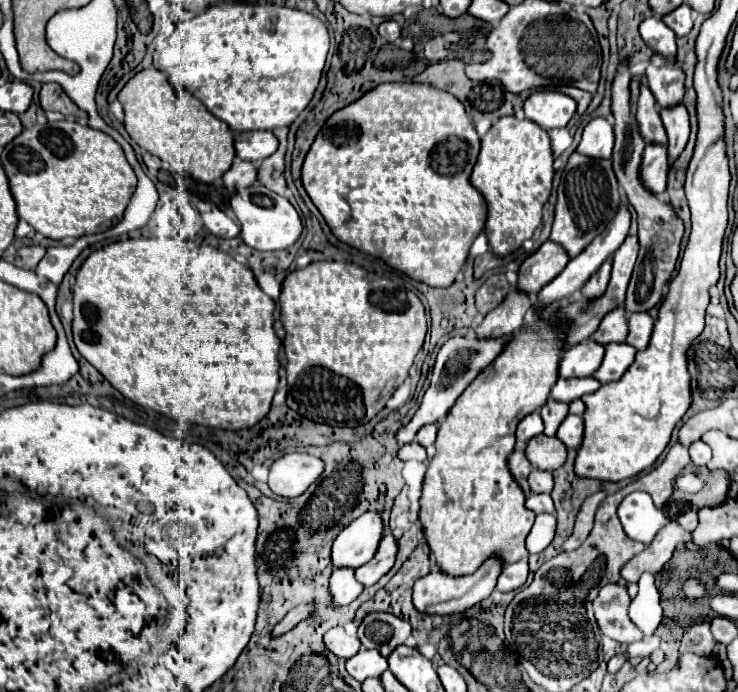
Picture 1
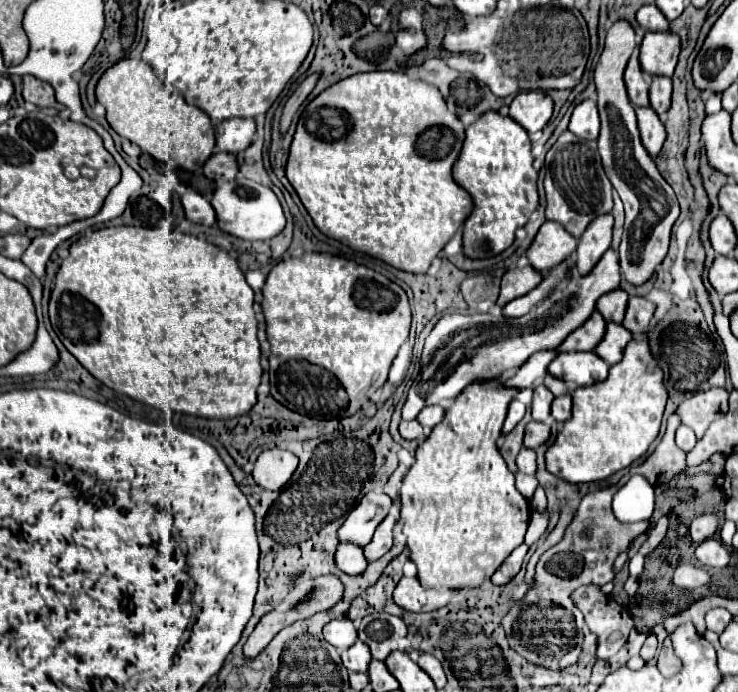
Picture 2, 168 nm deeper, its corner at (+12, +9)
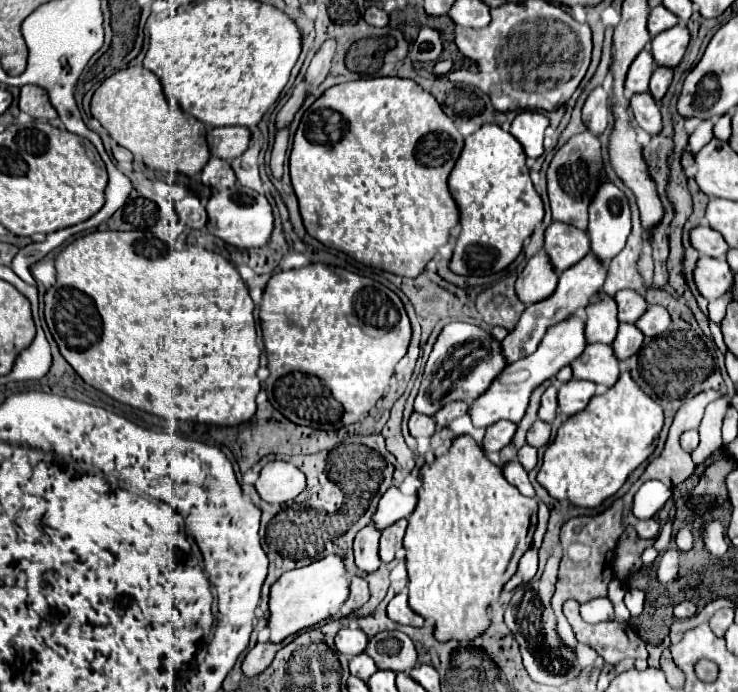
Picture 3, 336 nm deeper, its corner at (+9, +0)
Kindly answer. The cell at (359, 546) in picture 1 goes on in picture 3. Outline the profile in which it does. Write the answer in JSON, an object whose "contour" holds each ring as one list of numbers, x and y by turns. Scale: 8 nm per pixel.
{"contour":[[389,487,379,501,377,513,373,515,373,523,379,529,389,527,393,521,409,517,417,505,417,495,403,495,397,487]]}

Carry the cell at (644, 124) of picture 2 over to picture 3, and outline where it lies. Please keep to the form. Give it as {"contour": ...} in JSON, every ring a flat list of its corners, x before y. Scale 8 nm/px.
{"contour":[[635,93,631,97,631,109,635,115,635,121,641,129,645,129,649,135,655,135,661,131,661,113,651,97,651,93]]}

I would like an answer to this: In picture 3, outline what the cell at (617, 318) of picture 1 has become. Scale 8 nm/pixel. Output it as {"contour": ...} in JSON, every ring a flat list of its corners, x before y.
{"contour":[[623,289,615,295,615,301,619,305,619,321,621,323,635,323,645,311,647,301,641,293,635,293,633,289]]}

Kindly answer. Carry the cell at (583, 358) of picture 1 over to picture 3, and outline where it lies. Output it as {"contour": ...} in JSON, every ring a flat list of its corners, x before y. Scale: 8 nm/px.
{"contour":[[599,293,597,301,587,305,587,327,585,337,587,343,613,343,619,327,617,305,615,299,607,293]]}

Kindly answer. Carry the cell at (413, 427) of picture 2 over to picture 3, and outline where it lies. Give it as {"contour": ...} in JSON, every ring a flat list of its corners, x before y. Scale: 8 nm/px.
{"contour":[[413,413,409,417,409,431,413,437,421,439,421,437,431,437,435,433,435,419,423,413]]}

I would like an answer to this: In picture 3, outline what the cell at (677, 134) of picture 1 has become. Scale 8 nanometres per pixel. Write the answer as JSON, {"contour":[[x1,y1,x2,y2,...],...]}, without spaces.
{"contour":[[657,67,651,75,651,83,649,83,649,91,653,93,655,101,661,101,661,97,667,93,667,87,673,79,673,69,665,69,665,67]]}

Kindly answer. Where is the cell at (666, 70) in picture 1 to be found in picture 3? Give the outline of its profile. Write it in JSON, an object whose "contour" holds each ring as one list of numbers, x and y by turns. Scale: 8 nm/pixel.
{"contour":[[677,23,669,31,659,33,651,41,651,53,653,53,655,63,657,65,665,65,665,67,677,67,677,63,685,55,687,43,689,43,689,29,687,29,687,25]]}

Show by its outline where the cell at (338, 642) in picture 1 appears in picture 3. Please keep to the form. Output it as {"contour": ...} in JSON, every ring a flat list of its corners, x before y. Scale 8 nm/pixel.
{"contour":[[343,627,337,637,335,637,335,645,337,651,341,651,347,657,355,657,359,653,365,651,367,647,367,635,361,629,351,629,351,627]]}

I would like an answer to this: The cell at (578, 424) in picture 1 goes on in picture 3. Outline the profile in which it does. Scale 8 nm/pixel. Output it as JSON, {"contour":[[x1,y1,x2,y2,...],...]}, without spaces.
{"contour":[[571,379,561,385,559,389,559,409,565,415,575,415,577,411,585,409,589,399,595,395,597,385,583,379]]}

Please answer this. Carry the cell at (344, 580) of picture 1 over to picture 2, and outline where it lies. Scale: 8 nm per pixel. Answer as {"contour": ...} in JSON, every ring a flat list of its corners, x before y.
{"contour":[[338,544,334,562,336,562,336,568,348,576,358,576,368,566,368,562,362,554,362,548,358,548,354,544]]}

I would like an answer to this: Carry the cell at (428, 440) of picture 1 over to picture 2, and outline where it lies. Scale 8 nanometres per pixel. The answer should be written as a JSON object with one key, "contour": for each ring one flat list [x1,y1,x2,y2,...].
{"contour":[[428,406,428,408,424,408,424,410,416,416,416,420,420,420,422,426,432,428,432,426,436,426,436,424,442,420,442,416,444,416,444,408,440,408,440,406]]}

